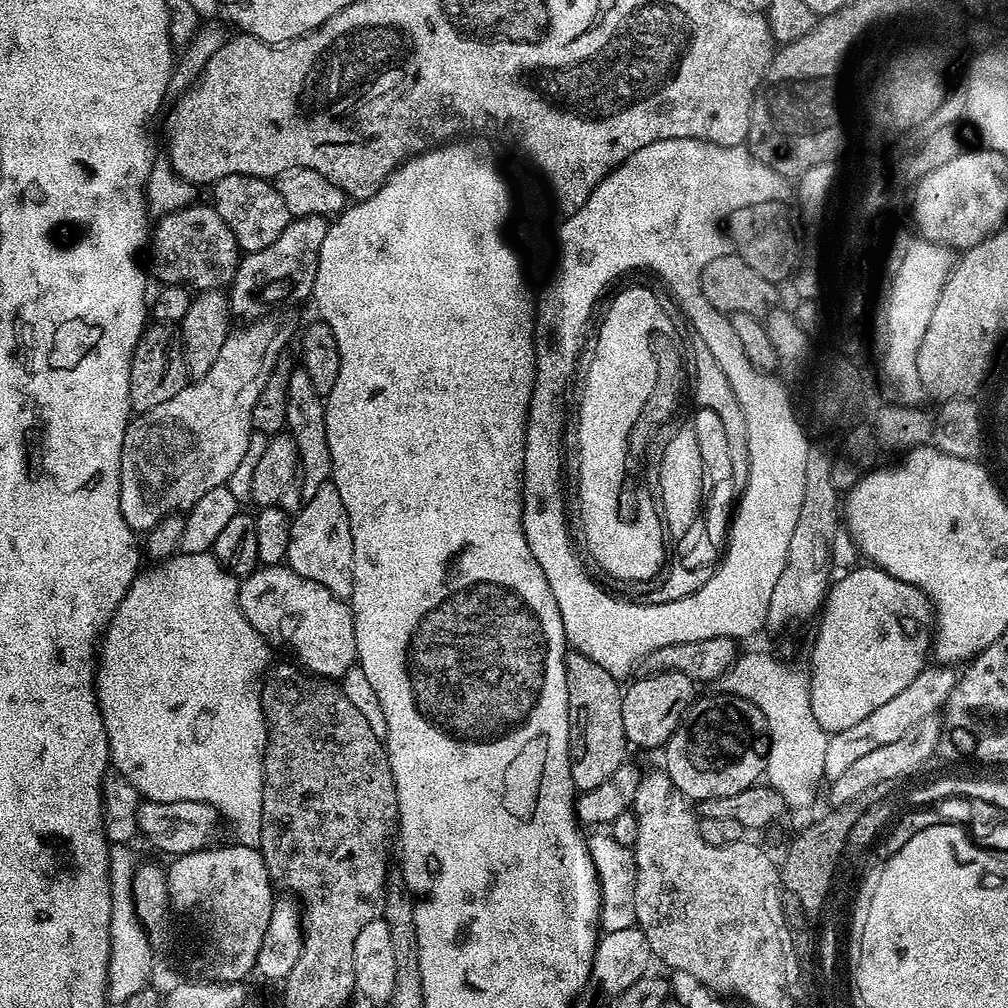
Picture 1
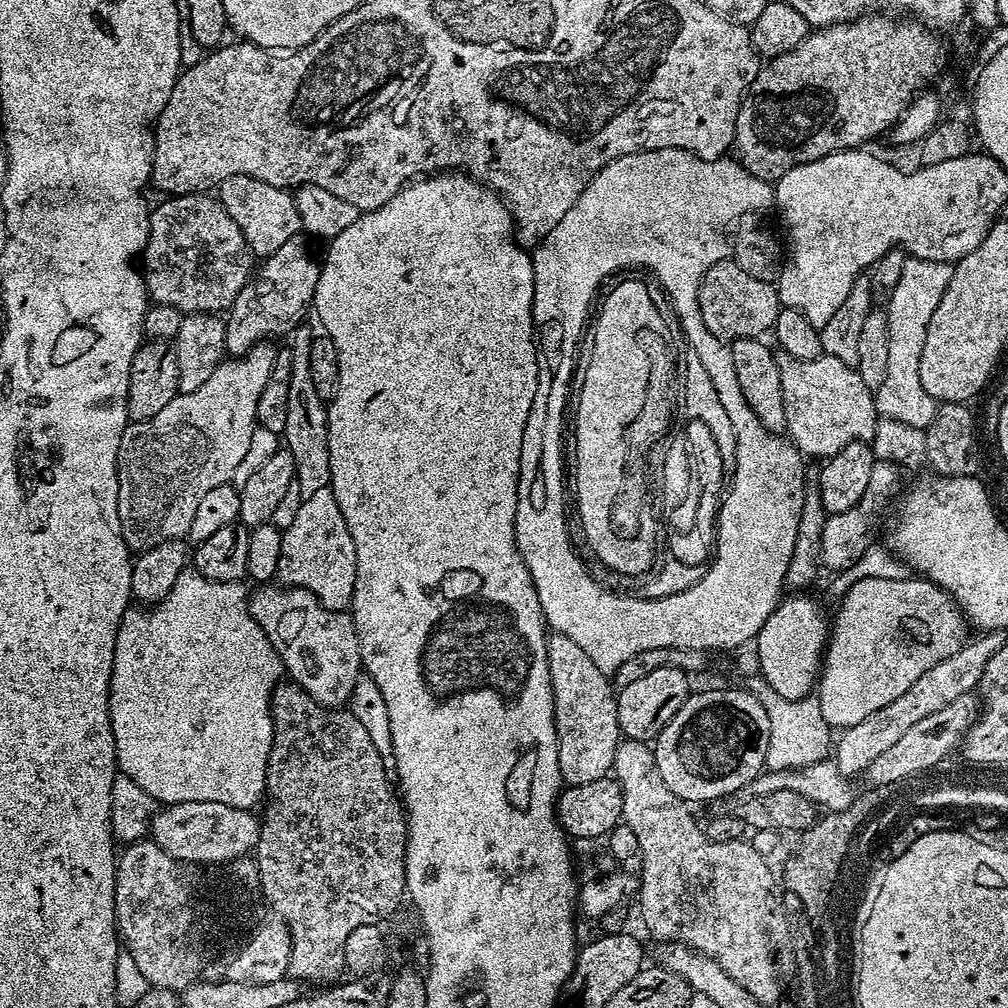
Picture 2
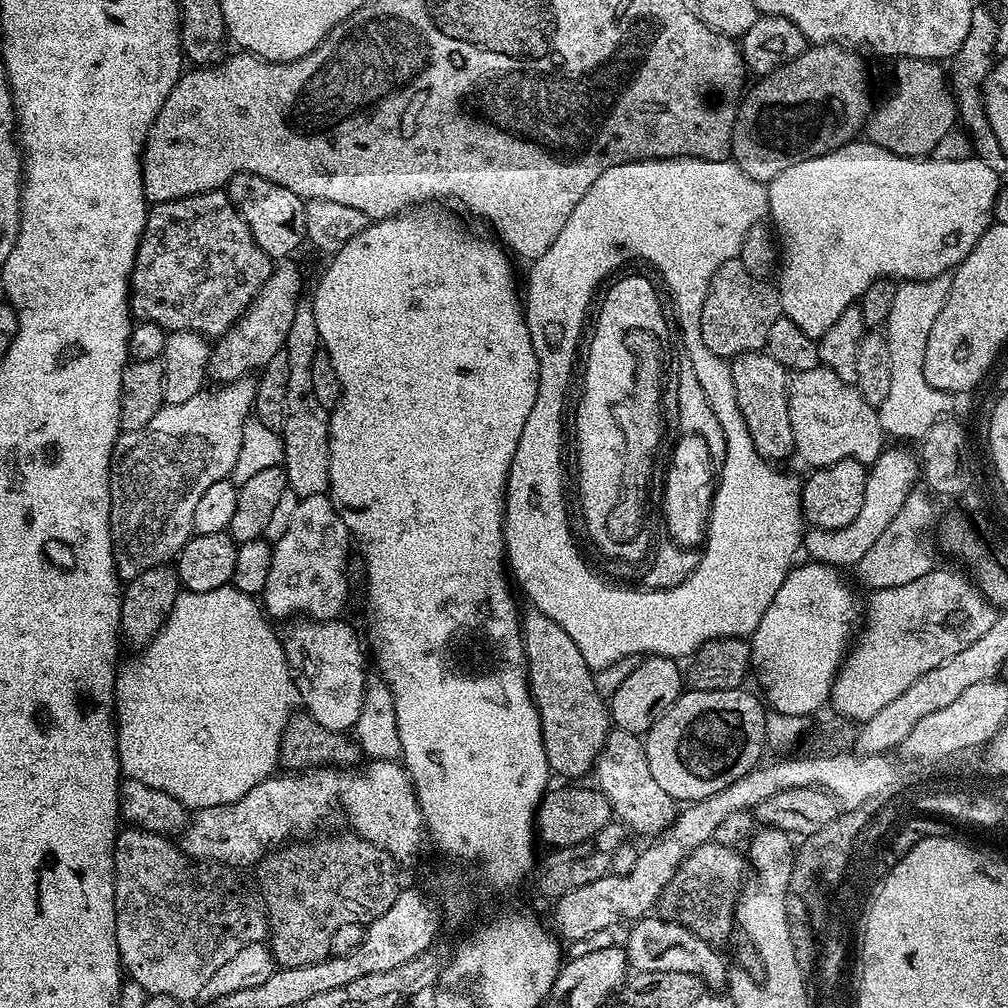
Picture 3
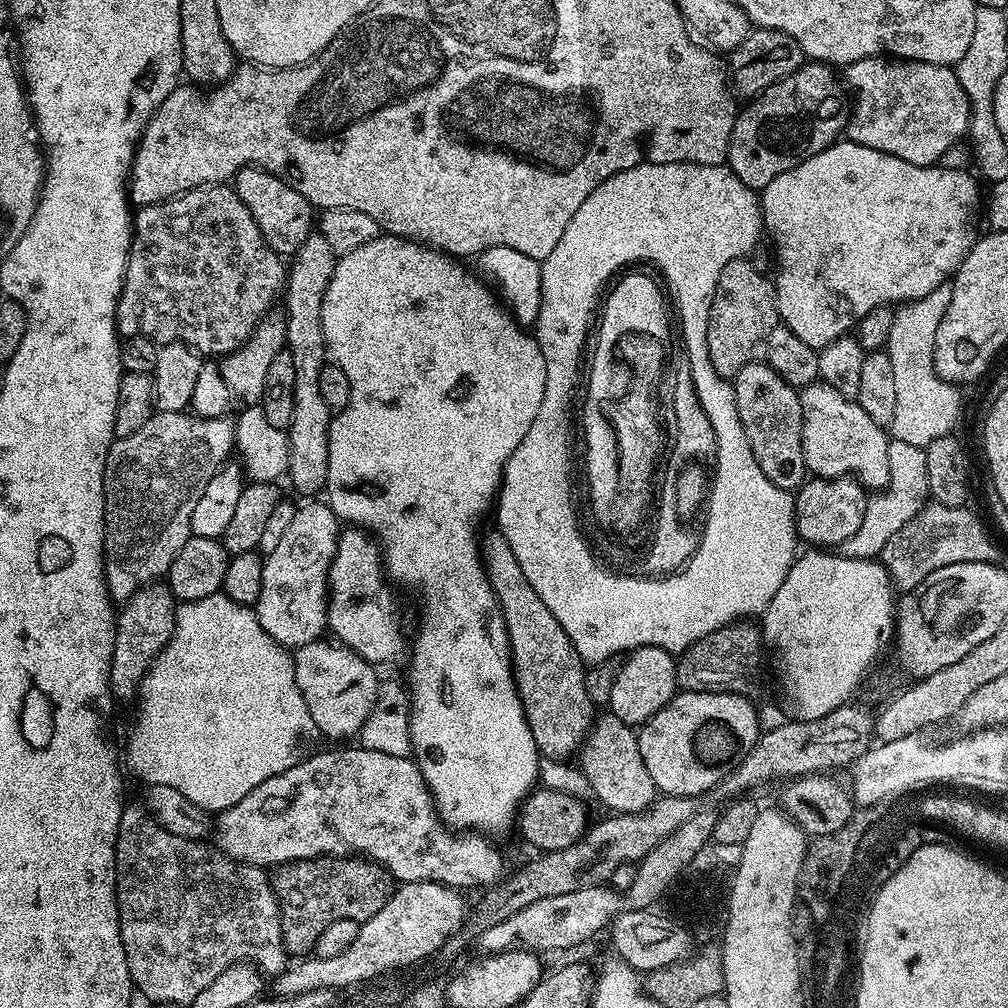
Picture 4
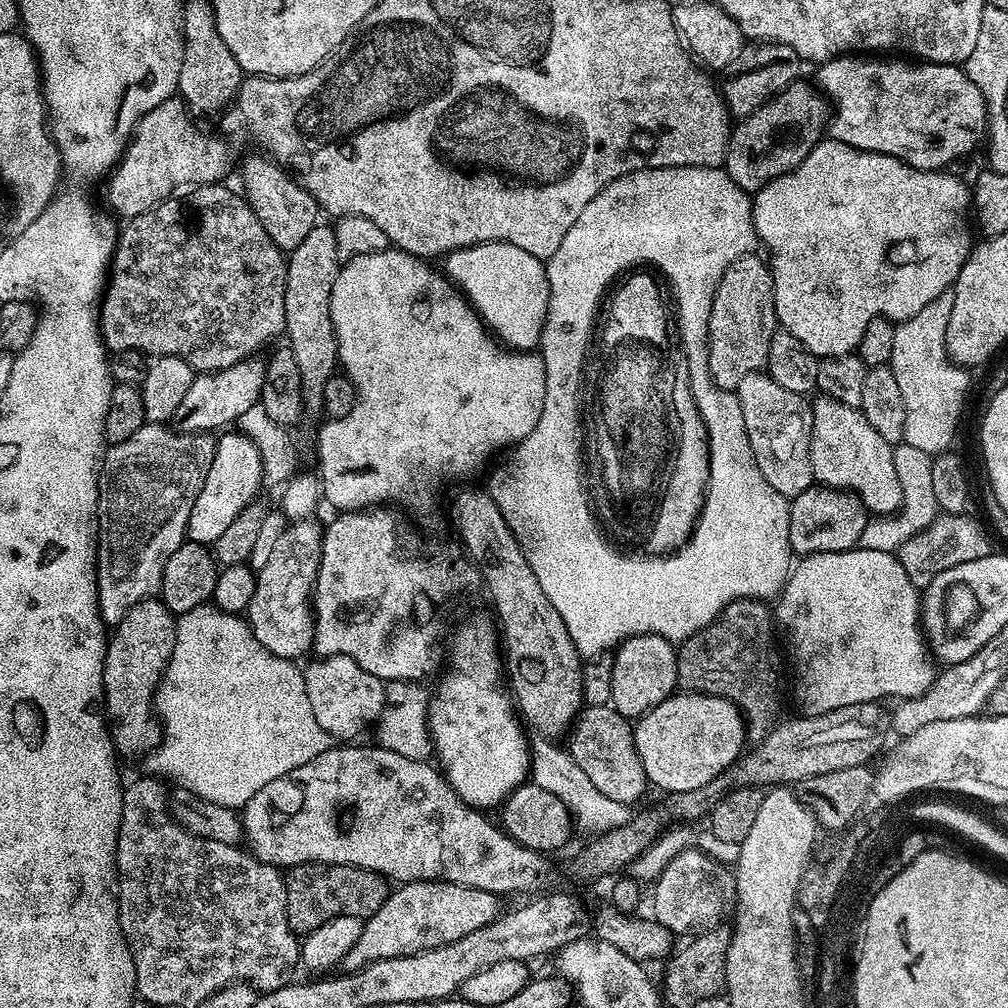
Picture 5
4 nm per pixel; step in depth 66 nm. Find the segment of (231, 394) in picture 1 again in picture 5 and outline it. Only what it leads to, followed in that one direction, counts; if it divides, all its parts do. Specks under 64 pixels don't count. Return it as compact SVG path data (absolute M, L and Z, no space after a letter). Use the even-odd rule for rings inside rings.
M147 422L131 438L126 438L126 442L118 442L105 451L98 481L100 501L96 504L96 589L98 590L100 618L105 625L115 626L120 624L122 618L126 618L126 614L134 605L155 597L159 593L164 563L168 561L170 554L174 554L174 550L178 550L178 546L186 543L190 510L202 490L202 482L206 482L206 474L210 470L210 462L215 453L216 440L211 435L203 432L175 432L171 427L164 424L150 424Z

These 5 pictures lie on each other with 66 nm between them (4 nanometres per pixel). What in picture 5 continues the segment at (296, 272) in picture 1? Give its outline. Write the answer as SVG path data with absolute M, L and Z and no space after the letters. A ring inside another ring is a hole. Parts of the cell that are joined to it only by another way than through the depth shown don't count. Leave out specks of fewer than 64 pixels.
M249 358L234 366L226 366L226 370L193 375L190 390L186 390L186 395L182 397L178 410L174 410L170 421L171 427L176 432L212 434L215 433L215 428L224 430L235 425L242 418L242 414L250 410L250 406L260 403L265 367L263 359Z

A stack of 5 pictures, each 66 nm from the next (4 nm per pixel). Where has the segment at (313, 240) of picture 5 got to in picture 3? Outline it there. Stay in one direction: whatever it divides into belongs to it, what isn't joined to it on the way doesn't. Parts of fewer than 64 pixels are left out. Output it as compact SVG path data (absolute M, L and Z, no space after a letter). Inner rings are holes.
M301 302L290 325L286 351L290 358L290 383L286 386L286 418L282 429L284 458L282 467L288 475L288 487L301 498L322 496L329 491L330 442L328 441L329 409L318 402L314 394L314 381L310 370L314 358L321 351L322 341L318 334L318 322L314 322L311 303Z

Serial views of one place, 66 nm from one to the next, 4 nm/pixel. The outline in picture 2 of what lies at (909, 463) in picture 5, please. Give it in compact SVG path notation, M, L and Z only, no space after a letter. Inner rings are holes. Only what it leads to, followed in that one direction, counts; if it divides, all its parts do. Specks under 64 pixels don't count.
M877 460L873 473L870 474L866 494L850 510L831 513L824 519L822 542L820 543L821 565L831 573L837 573L850 568L864 550L872 543L876 516L887 502L898 484L899 467L892 462Z

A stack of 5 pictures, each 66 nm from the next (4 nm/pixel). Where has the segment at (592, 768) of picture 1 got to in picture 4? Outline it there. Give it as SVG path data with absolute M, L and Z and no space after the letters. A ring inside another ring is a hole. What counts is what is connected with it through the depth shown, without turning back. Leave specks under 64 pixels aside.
M499 530L491 531L479 541L480 562L508 632L516 693L524 707L537 753L541 757L548 756L549 761L563 761L583 745L594 720L594 705L588 698L585 684L586 668L558 618L550 614L546 602L542 602L534 586L526 582L526 574L522 574L522 566L518 566L518 558L514 558L514 550L510 550L506 538Z

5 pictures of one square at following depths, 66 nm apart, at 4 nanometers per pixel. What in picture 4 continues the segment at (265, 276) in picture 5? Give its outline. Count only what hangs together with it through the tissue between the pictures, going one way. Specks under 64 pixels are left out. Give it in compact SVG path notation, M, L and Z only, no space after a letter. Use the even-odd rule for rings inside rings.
M227 183L205 184L198 188L191 188L189 192L183 192L171 200L163 200L161 204L143 205L135 213L132 235L124 285L116 307L116 327L119 335L124 338L141 335L155 341L157 345L173 342L187 344L193 352L204 358L226 356L238 346L242 346L246 342L246 338L250 338L250 334L259 326L261 320L273 311L272 303L275 300L277 303L286 283L285 261L262 238L262 230L258 230L258 222L254 222L250 210L246 210L246 206L242 206L235 187L229 186Z

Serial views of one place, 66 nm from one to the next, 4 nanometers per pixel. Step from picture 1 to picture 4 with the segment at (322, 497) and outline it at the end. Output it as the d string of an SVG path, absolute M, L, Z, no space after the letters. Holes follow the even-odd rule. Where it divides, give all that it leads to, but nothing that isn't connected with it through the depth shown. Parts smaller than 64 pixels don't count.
M304 502L297 507L278 546L263 557L262 588L254 605L256 620L275 644L295 650L317 639L326 628L328 568L342 528L327 503Z

